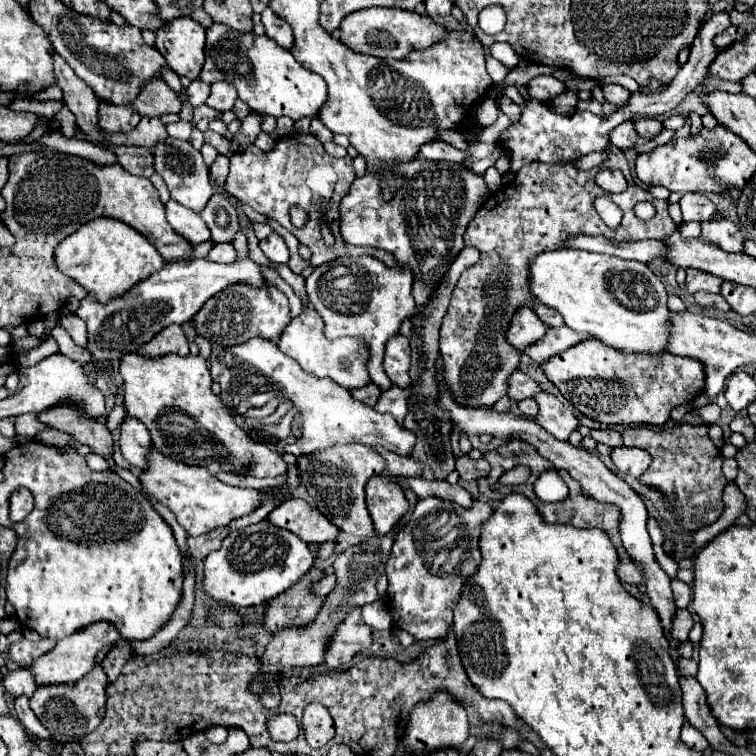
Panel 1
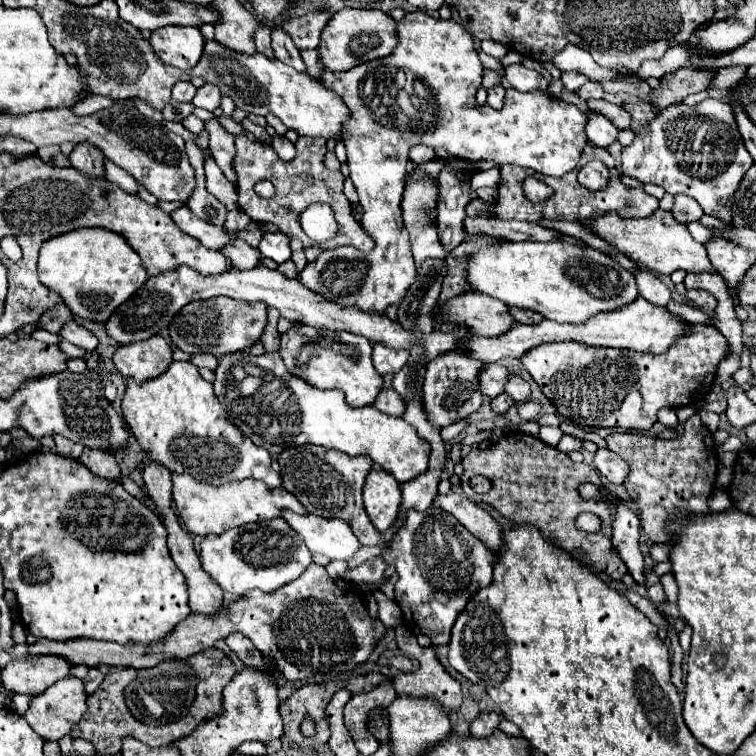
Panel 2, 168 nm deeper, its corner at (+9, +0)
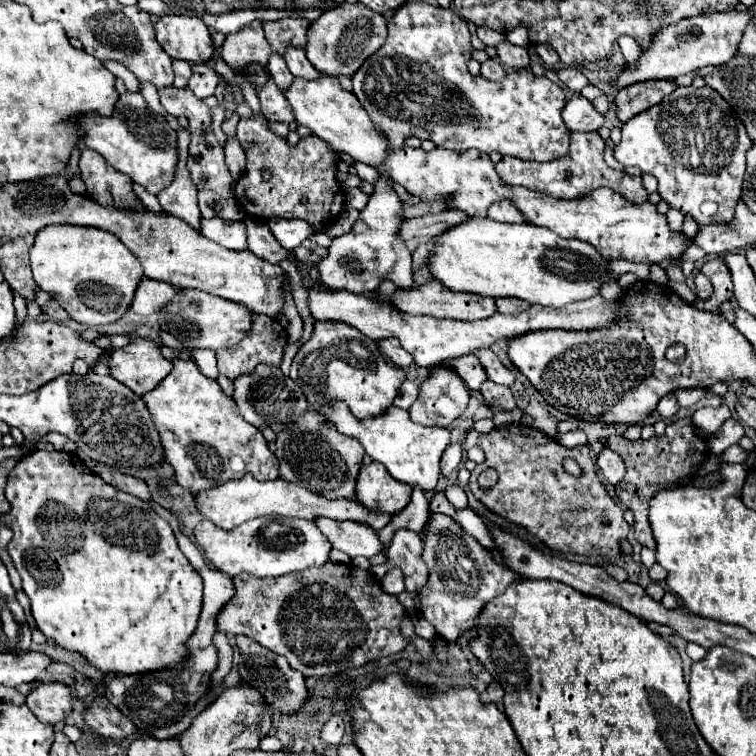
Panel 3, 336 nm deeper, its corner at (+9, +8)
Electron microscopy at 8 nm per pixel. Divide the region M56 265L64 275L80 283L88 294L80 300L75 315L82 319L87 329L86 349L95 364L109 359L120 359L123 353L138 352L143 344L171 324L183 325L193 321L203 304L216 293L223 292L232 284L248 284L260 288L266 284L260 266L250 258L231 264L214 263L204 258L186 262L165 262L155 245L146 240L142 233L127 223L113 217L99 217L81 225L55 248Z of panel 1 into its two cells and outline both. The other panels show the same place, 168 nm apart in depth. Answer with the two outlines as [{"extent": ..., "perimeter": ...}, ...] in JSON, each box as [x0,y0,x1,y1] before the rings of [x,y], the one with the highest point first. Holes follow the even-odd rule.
[{"extent":[55,217,166,303],"perimeter":[[[99,217],[81,225],[57,245],[55,260],[64,275],[80,283],[101,303],[124,295],[138,281],[160,271],[166,264],[155,245],[142,233],[113,217]]]},{"extent":[75,258,266,364],"perimeter":[[[204,258],[190,262],[166,262],[163,269],[143,281],[138,281],[124,295],[111,298],[108,303],[101,303],[92,294],[87,294],[80,300],[75,315],[86,325],[86,349],[94,363],[98,364],[109,359],[120,359],[123,353],[138,352],[143,344],[158,336],[171,324],[183,325],[187,321],[193,321],[196,313],[199,313],[210,297],[238,283],[260,288],[266,284],[266,278],[260,266],[250,258],[231,264],[214,263]]]}]

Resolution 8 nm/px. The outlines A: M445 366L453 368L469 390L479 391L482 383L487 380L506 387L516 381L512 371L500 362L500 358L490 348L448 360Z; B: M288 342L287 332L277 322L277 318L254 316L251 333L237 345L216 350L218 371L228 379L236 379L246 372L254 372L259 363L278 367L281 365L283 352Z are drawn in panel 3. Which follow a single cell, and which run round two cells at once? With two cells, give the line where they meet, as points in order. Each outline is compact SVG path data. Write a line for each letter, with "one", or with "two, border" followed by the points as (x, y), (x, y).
A: two, border (472, 354), (481, 363), (488, 379)
B: one

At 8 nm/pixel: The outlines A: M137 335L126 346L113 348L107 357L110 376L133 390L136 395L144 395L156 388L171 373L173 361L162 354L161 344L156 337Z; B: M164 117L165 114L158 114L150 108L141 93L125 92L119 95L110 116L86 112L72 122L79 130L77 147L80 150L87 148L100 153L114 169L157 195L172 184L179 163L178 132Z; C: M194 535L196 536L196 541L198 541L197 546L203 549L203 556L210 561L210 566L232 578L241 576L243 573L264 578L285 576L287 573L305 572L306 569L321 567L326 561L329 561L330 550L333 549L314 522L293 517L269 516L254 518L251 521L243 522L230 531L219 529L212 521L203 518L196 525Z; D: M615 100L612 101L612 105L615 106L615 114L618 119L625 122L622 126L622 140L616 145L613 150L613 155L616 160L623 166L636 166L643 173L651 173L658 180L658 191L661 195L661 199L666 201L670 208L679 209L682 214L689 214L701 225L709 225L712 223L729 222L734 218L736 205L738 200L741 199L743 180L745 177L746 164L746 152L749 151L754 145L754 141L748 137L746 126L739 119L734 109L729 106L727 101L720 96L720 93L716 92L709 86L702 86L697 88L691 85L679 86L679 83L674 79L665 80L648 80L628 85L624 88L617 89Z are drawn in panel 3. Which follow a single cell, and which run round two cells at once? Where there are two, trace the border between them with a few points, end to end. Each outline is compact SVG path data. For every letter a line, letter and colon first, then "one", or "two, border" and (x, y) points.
A: one
B: one
C: one
D: two, border (679, 86), (666, 94), (656, 104), (638, 112), (625, 122)

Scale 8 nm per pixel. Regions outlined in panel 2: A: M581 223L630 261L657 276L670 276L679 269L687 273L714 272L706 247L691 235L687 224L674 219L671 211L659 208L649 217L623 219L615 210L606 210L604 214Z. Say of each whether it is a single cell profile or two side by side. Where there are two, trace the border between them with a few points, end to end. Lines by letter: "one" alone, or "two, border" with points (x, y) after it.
A: one

